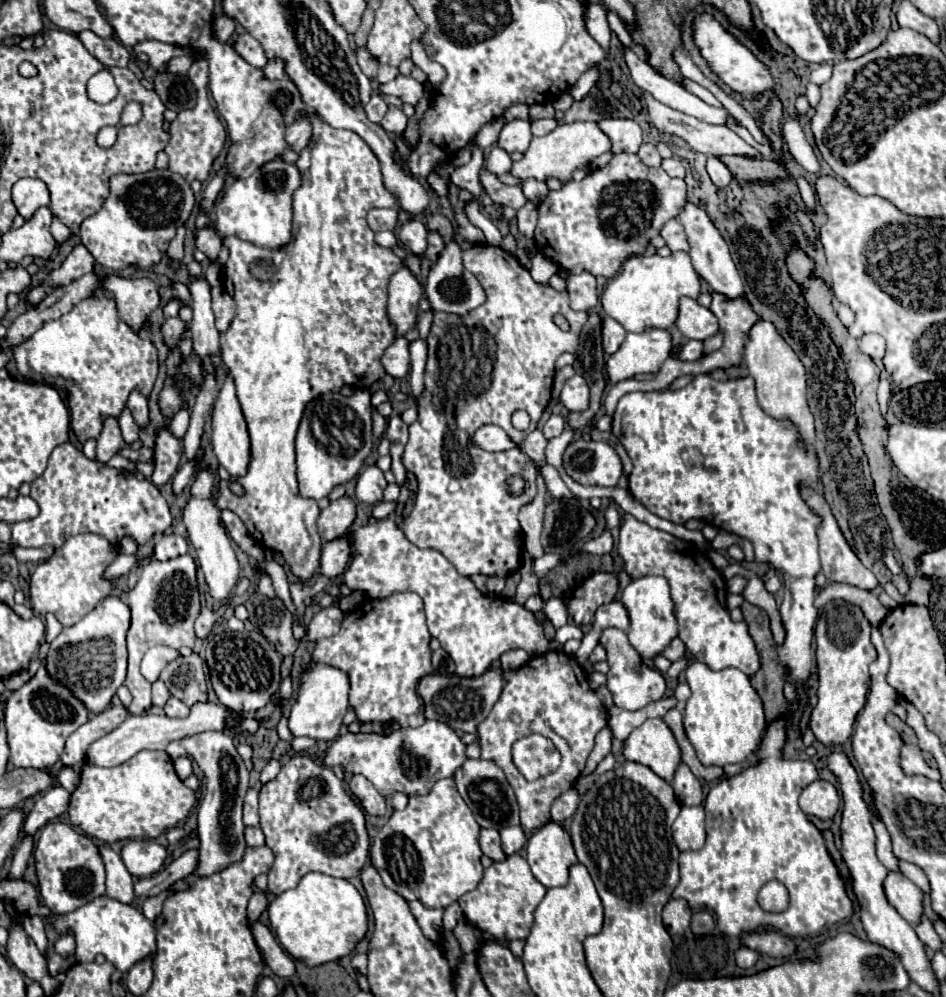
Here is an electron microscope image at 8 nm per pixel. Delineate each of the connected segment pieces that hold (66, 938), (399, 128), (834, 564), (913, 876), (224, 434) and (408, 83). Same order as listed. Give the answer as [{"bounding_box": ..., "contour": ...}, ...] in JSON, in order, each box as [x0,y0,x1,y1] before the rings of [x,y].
[{"bounding_box":[56,934,74,958],"contour":[[[64,934],[62,938],[58,938],[56,942],[56,952],[64,958],[72,956],[74,954],[74,936],[72,934]]]},{"bounding_box":[380,106,408,136],"contour":[[[390,106],[388,112],[386,112],[386,116],[384,116],[382,122],[380,122],[380,126],[382,126],[386,132],[392,132],[392,134],[396,134],[396,136],[402,136],[406,124],[408,124],[406,114],[404,114],[400,108],[396,108],[396,106]]]},{"bounding_box":[802,488,878,590],"contour":[[[808,488],[802,492],[802,496],[804,496],[804,500],[808,502],[808,506],[810,506],[814,512],[818,512],[820,518],[822,518],[822,526],[820,526],[820,530],[818,530],[818,538],[820,538],[820,562],[822,562],[822,572],[824,572],[824,576],[826,576],[830,582],[844,582],[844,584],[852,584],[852,586],[858,586],[858,588],[864,588],[864,590],[874,590],[874,588],[878,586],[876,576],[858,560],[858,556],[856,556],[856,554],[852,552],[852,548],[846,544],[846,540],[844,540],[844,536],[842,536],[842,532],[840,532],[840,528],[838,528],[838,524],[836,524],[836,520],[834,520],[834,516],[832,516],[832,512],[830,512],[826,500],[824,500],[820,494],[816,494],[816,492],[808,490]]]},{"bounding_box":[898,860,930,892],"contour":[[[898,860],[898,868],[900,868],[900,872],[902,872],[906,878],[910,878],[922,892],[928,892],[928,890],[930,890],[928,878],[926,878],[926,874],[924,874],[918,866],[912,866],[912,864],[906,862],[906,860]]]},{"bounding_box":[212,376,252,478],"contour":[[[230,376],[222,384],[220,394],[216,398],[216,404],[214,404],[212,446],[214,446],[214,454],[218,458],[218,464],[222,468],[226,468],[232,478],[240,478],[240,476],[244,476],[244,472],[248,472],[248,460],[252,460],[250,440],[248,440],[248,426],[244,424],[244,414],[242,414],[240,402],[238,402],[238,396],[236,396],[236,388],[234,388],[234,382],[232,382]]]},{"bounding_box":[378,76,424,106],"contour":[[[398,76],[396,80],[392,80],[388,84],[378,84],[378,90],[384,94],[398,96],[402,102],[412,104],[412,106],[416,106],[420,102],[420,98],[424,96],[424,86],[406,76]]]}]

